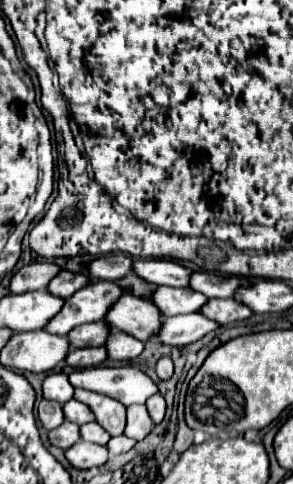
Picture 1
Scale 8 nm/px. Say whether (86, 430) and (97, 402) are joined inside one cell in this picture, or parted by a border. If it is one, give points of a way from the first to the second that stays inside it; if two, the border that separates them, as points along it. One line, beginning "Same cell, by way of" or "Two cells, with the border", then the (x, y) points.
Two cells, with the border (95, 422), (98, 422), (100, 425), (102, 425), (102, 427), (106, 429), (106, 431), (110, 433), (111, 436)

